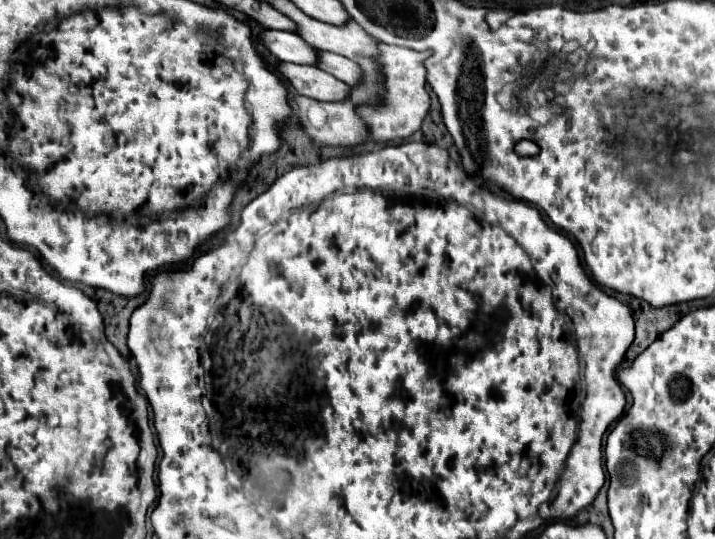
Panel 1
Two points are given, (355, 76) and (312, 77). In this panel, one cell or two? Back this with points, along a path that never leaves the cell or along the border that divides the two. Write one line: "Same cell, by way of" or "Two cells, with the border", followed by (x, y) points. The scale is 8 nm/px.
Two cells, with the border (317, 66), (320, 70), (330, 73), (333, 77), (350, 85), (352, 88)

